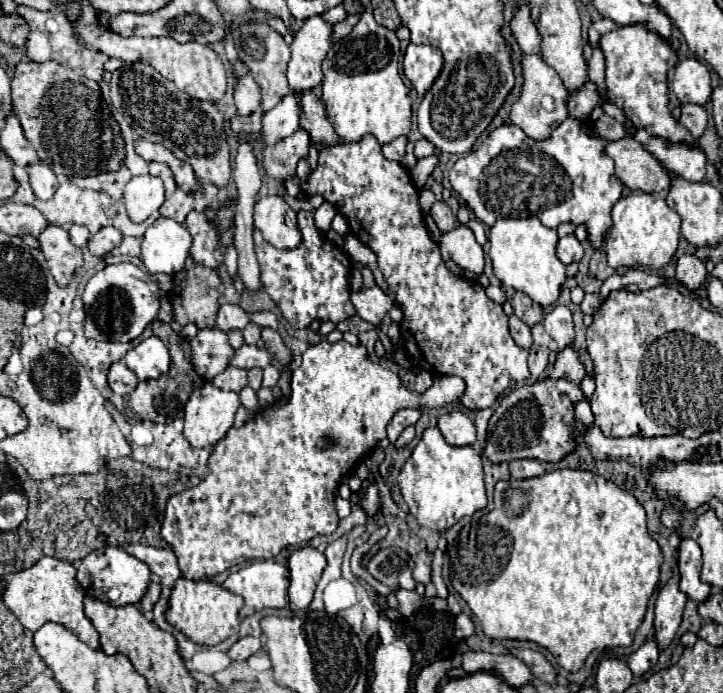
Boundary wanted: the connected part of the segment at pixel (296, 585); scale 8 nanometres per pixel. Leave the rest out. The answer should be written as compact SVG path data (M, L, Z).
M305 545L301 549L291 551L289 555L289 595L287 595L287 607L291 611L307 609L313 591L321 579L321 573L327 565L327 559L321 551L317 551L311 545Z

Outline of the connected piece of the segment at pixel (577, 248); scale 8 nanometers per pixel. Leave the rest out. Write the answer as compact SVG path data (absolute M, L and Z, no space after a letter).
M567 235L567 237L561 237L559 243L557 243L557 257L561 263L569 265L573 261L581 261L583 257L583 247L581 243L577 241L575 235Z

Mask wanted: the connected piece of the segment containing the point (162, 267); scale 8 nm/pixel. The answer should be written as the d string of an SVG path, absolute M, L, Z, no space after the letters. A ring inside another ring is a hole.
M159 217L147 227L141 241L141 261L151 275L175 275L183 269L191 249L191 235L185 225Z

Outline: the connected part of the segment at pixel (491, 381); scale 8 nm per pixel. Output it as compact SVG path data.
M365 135L359 143L345 143L325 147L319 153L317 169L309 173L307 183L301 185L305 195L323 195L325 201L337 207L347 219L351 235L365 243L377 255L377 267L389 283L389 295L403 309L405 321L401 323L403 347L413 365L433 375L459 375L465 379L467 389L461 403L469 409L491 407L497 397L515 383L529 377L527 349L521 349L509 335L507 315L503 307L487 299L485 289L477 281L453 275L441 259L439 245L429 239L423 211L419 207L419 191L411 181L409 169L399 161L389 161L381 153L381 145L373 135Z

